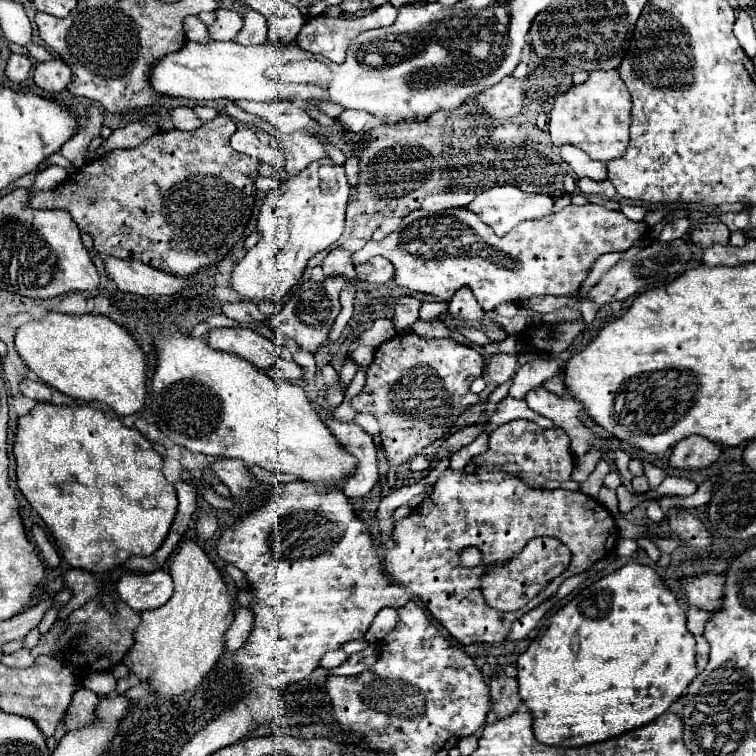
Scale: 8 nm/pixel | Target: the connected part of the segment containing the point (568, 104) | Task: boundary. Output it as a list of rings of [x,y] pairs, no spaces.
[[[594,70],[586,82],[572,86],[556,98],[550,112],[550,136],[554,146],[572,144],[600,162],[624,154],[628,146],[632,100],[628,88],[622,84],[618,70]]]

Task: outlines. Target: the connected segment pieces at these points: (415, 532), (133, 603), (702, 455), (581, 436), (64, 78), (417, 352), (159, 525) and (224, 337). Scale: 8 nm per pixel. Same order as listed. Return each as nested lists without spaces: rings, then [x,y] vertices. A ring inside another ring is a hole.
[[[446,468],[436,484],[430,496],[426,496],[404,520],[394,522],[392,526],[392,540],[394,548],[386,552],[386,572],[400,582],[402,586],[408,586],[430,610],[430,614],[462,644],[480,644],[480,642],[502,642],[506,640],[508,632],[512,630],[514,620],[530,612],[540,604],[540,600],[530,600],[524,608],[516,612],[502,614],[500,610],[494,610],[486,604],[482,598],[482,584],[480,578],[484,576],[486,568],[492,568],[496,564],[510,561],[534,536],[552,536],[560,542],[568,542],[568,548],[572,552],[572,562],[566,568],[562,576],[558,576],[558,582],[562,584],[566,578],[580,574],[588,570],[594,562],[602,560],[616,548],[618,542],[618,526],[614,516],[590,496],[582,492],[570,492],[570,490],[534,490],[528,488],[518,476],[502,472],[502,470],[474,470],[474,472],[454,472]],[[466,548],[478,548],[482,552],[482,562],[478,568],[464,568],[460,564],[460,552]]]
[[[156,570],[152,574],[128,574],[120,576],[116,592],[132,610],[144,612],[166,604],[174,594],[174,582],[166,570]]]
[[[690,436],[674,446],[668,464],[676,470],[704,470],[718,460],[720,452],[722,448],[718,444],[712,444],[702,436]]]
[[[538,386],[538,388],[530,390],[524,400],[528,402],[528,406],[534,412],[550,418],[558,428],[566,430],[566,434],[572,440],[574,456],[586,454],[590,444],[604,444],[598,438],[588,438],[588,434],[586,434],[588,430],[578,420],[578,416],[582,414],[580,404],[576,404],[576,400],[572,400],[570,396],[556,396],[552,392],[548,392],[544,386]]]
[[[52,58],[50,62],[40,62],[34,68],[34,84],[46,92],[58,94],[70,82],[70,68],[62,62]]]
[[[410,332],[396,334],[392,340],[376,348],[372,364],[366,368],[366,384],[362,392],[352,398],[352,406],[356,412],[368,412],[376,416],[376,420],[380,422],[382,446],[388,452],[388,462],[390,468],[394,470],[398,464],[412,460],[418,452],[422,452],[438,438],[444,438],[456,424],[458,416],[468,406],[478,402],[478,396],[470,392],[470,384],[478,376],[482,376],[482,370],[484,370],[484,358],[470,346],[460,346],[450,338],[424,340]]]
[[[42,402],[42,404],[36,404],[34,410],[30,410],[26,416],[22,416],[18,420],[14,456],[16,456],[16,464],[18,464],[16,476],[18,476],[20,492],[30,502],[30,506],[40,514],[40,518],[46,522],[46,526],[54,532],[56,546],[62,552],[62,556],[66,558],[66,562],[70,562],[72,568],[82,568],[82,570],[90,570],[90,572],[110,572],[110,570],[120,568],[122,562],[126,562],[130,556],[150,556],[164,542],[164,538],[170,530],[170,524],[174,520],[176,508],[178,508],[178,498],[176,498],[174,486],[164,478],[162,456],[152,450],[152,444],[136,428],[126,428],[120,420],[110,420],[108,416],[104,416],[102,410],[94,408],[92,404],[68,408],[68,406],[54,406],[54,404]]]
[[[242,326],[210,330],[206,344],[212,350],[236,354],[260,370],[268,370],[278,360],[278,348],[270,338]]]

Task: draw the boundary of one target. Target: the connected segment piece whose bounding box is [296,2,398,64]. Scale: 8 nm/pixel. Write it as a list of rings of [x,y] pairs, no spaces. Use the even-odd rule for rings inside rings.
[[[386,2],[382,4],[380,8],[376,8],[374,12],[370,12],[368,16],[362,16],[362,18],[332,18],[332,16],[316,16],[312,20],[308,20],[302,30],[300,30],[300,36],[296,36],[296,44],[306,50],[306,52],[312,52],[312,54],[322,54],[326,56],[328,60],[336,62],[336,64],[342,64],[344,58],[346,58],[346,52],[348,52],[348,46],[350,42],[366,32],[366,30],[372,30],[372,28],[384,28],[384,26],[392,26],[394,20],[398,18],[398,10]]]

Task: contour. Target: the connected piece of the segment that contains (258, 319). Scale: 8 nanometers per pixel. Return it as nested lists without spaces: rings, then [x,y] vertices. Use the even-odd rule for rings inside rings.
[[[228,302],[222,304],[222,314],[238,324],[270,324],[270,316],[264,316],[254,302]]]

